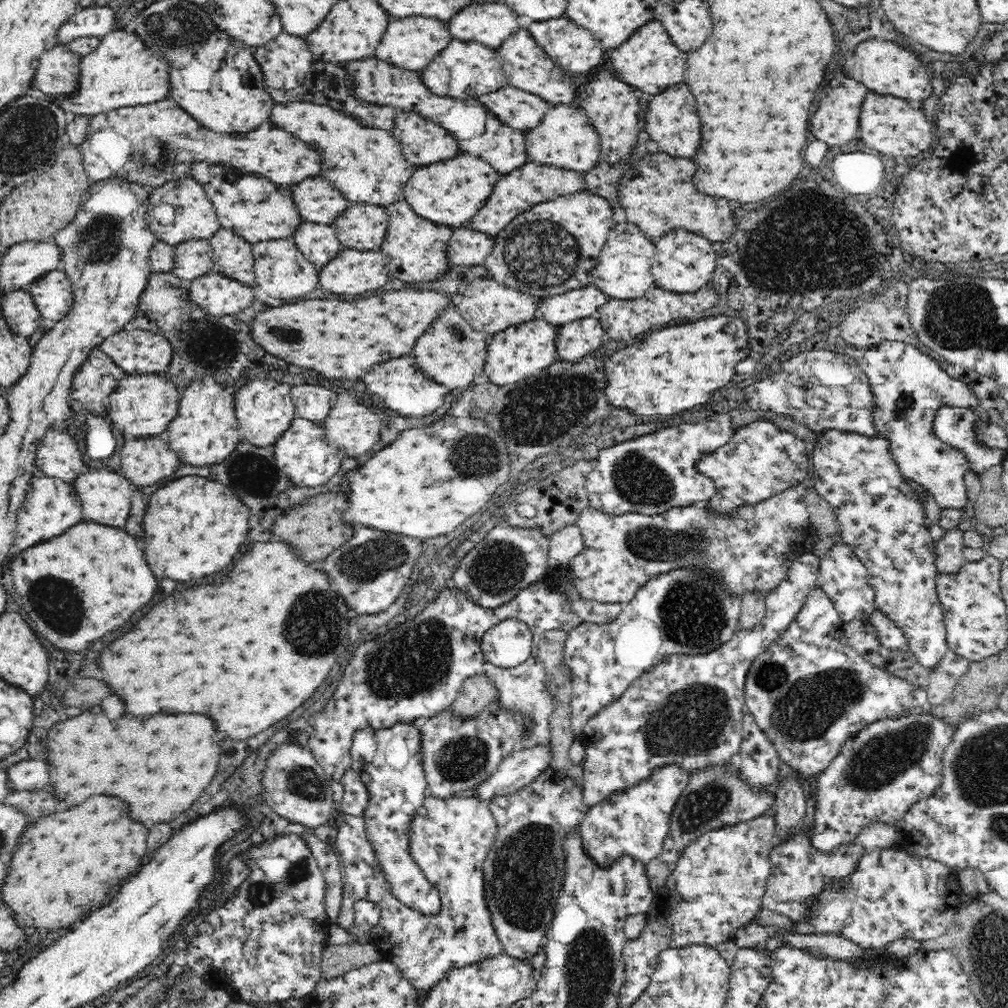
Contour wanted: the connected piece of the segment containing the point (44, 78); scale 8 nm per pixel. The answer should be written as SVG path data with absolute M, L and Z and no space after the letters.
M63 45L54 46L42 54L33 78L33 88L37 88L50 102L57 105L72 100L80 92L81 57L66 50Z

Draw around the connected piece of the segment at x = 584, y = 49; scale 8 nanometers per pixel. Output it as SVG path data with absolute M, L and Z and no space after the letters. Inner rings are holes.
M555 18L528 25L538 44L564 71L584 74L600 64L602 48L596 46L588 30L574 26L566 18Z

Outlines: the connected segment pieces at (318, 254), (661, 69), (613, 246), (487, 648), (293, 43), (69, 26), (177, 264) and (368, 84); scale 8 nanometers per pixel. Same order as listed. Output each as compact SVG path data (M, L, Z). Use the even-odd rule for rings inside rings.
M300 224L291 240L297 249L317 268L330 262L334 254L338 254L343 247L338 244L334 228L324 224Z
M656 17L642 23L620 46L608 50L608 56L620 78L651 94L658 94L664 87L682 80L684 54L676 48L676 44L670 40L666 26Z
M620 221L610 229L597 258L593 270L593 284L602 292L614 298L640 298L646 290L656 288L651 271L651 258L654 244L631 222Z
M506 619L482 636L482 651L496 666L521 667L535 656L533 630L521 620Z
M286 31L253 51L264 71L265 85L275 90L294 90L304 84L314 61L306 42Z
M103 2L96 7L80 8L70 20L62 24L58 37L62 39L62 44L81 36L101 39L115 30L116 15L116 8Z
M208 240L181 242L174 248L172 274L182 280L200 278L212 270L213 256L212 245Z
M374 58L368 60L354 60L347 62L347 72L354 72L356 80L358 80L358 94L360 99L366 98L370 102L380 103L394 106L396 110L414 111L428 118L432 122L438 122L438 114L447 111L448 106L454 106L454 98L447 96L438 96L434 92L430 92L430 88L422 82L422 74L420 72L408 72L408 70L400 70L394 66L388 66L386 62L378 62ZM368 68L372 78L368 80Z

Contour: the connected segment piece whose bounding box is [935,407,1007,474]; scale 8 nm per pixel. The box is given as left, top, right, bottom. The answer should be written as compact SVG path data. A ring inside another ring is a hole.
M942 407L936 416L935 432L937 436L942 442L960 450L967 457L969 469L974 469L981 474L986 469L1004 462L1007 453L1005 450L998 446L989 446L985 440L981 440L981 434L979 434L981 429L993 425L986 409Z

